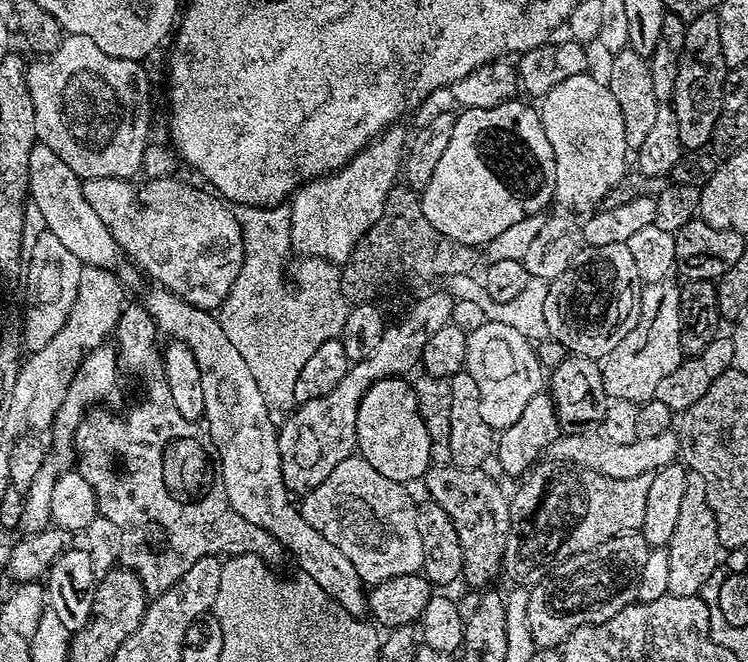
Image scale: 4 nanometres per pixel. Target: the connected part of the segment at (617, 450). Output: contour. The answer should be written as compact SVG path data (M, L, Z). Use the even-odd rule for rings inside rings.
M599 430L570 432L557 438L548 447L546 456L552 462L567 462L594 470L594 474L602 474L602 478L638 478L638 474L654 473L662 466L677 463L680 437L671 431L651 438L636 438L634 442L610 442Z

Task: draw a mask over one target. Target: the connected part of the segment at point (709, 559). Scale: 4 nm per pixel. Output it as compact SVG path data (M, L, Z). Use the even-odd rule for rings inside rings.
M691 470L686 474L686 486L682 486L682 507L678 510L678 522L674 526L674 535L670 538L667 547L670 554L670 586L669 593L673 596L695 596L710 578L718 570L722 560L722 549L718 542L718 522L714 518L714 510L710 510L710 502L706 498L706 481L702 474Z

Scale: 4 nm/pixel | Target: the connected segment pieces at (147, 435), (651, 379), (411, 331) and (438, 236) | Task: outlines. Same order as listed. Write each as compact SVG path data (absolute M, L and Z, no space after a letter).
M129 303L116 323L116 363L123 371L125 368L144 379L144 401L130 409L124 421L111 420L101 410L89 411L78 426L74 441L78 460L80 456L78 471L94 490L99 515L109 519L120 535L119 563L140 579L145 593L152 598L172 589L186 570L202 558L249 555L255 549L252 547L258 537L258 529L230 506L207 435L203 431L195 432L193 421L178 414L170 398L170 386L164 381L164 362L158 344L156 348L156 336L156 321L150 318L147 310L139 303Z
M669 278L662 282L643 285L640 293L640 317L634 330L605 356L602 370L602 386L609 400L625 400L638 406L653 399L658 382L666 378L686 359L680 337L680 284Z
M432 292L422 297L397 324L389 323L385 327L378 346L366 354L366 358L355 361L349 367L346 378L342 378L342 382L338 382L330 394L322 394L322 398L314 398L314 402L299 405L291 413L293 416L284 425L279 425L278 454L282 478L289 493L313 492L322 486L322 482L326 482L326 478L330 478L330 470L334 470L338 462L357 451L358 406L366 390L370 390L374 382L391 376L407 377L407 372L420 364L422 350L426 350L426 342L430 342L434 330L442 330L442 326L451 321L453 303L453 297L448 297L444 292Z
M393 186L384 203L382 218L366 230L366 234L354 246L350 258L340 268L340 289L349 305L379 301L379 296L388 296L399 288L420 288L431 280L444 280L447 276L464 276L476 264L478 252L473 245L463 244L454 238L446 238L442 230L434 230L420 205L420 196L407 186Z

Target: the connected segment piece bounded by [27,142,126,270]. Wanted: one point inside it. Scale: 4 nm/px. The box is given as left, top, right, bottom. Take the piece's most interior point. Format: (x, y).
(54, 190)

